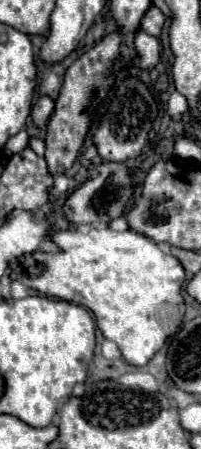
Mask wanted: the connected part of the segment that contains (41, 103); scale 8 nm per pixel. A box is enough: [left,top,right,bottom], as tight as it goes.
[30,96,54,128]

